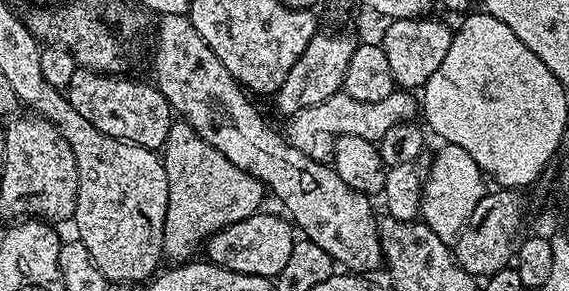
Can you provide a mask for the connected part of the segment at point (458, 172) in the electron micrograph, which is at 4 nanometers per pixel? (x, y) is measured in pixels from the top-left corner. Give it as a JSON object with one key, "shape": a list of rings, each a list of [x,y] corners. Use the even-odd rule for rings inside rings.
{"shape":[[[442,144],[435,155],[423,186],[422,220],[443,242],[452,244],[462,233],[477,204],[489,191],[485,174],[473,162],[473,157],[457,144]]]}

